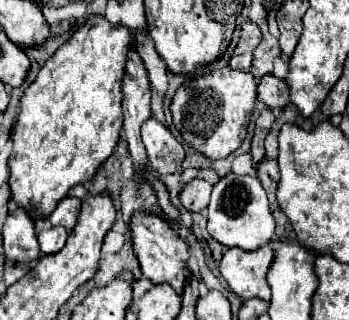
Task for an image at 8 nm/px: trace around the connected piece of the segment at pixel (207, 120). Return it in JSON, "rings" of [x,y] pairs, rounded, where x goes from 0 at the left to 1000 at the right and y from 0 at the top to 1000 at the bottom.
{"rings":[[[636,213],[567,238],[510,275],[493,313],[499,388],[521,413],[527,438],[573,481],[607,500],[648,494],[688,463],[705,425],[705,388],[739,300],[734,269],[739,263],[716,225],[688,225],[665,213]]]}

